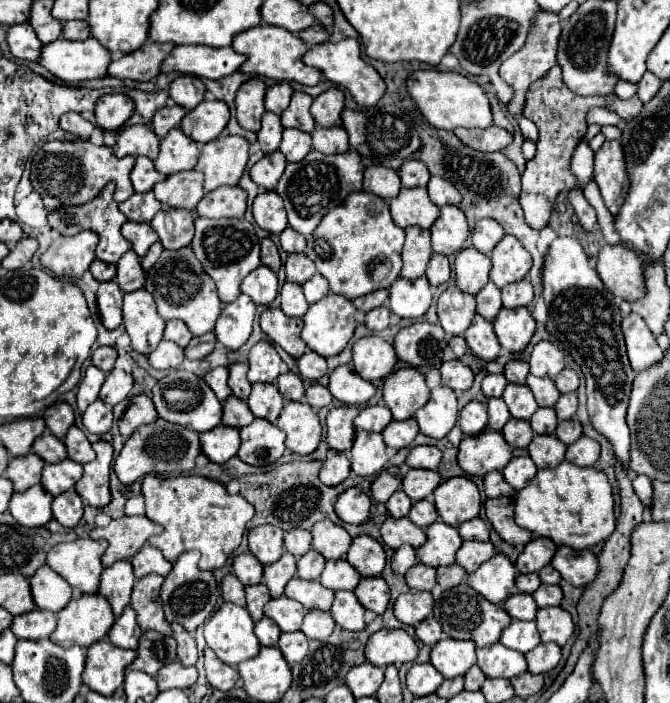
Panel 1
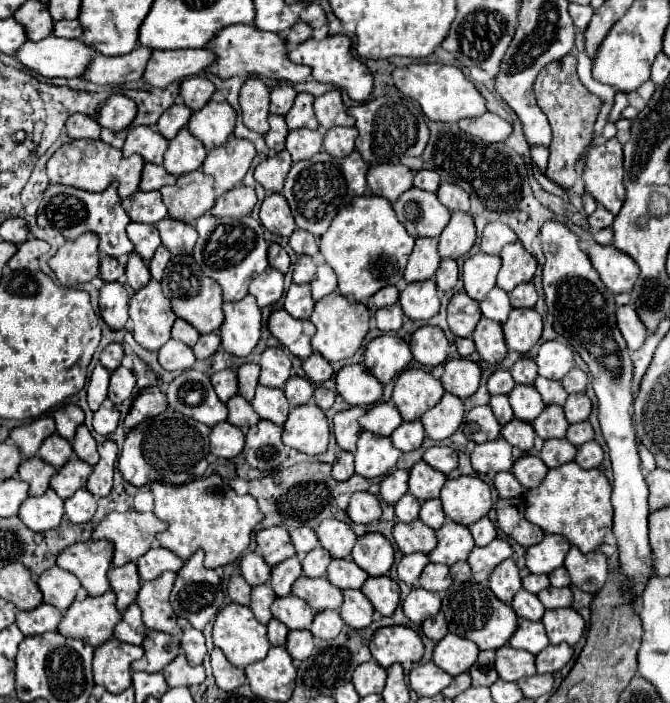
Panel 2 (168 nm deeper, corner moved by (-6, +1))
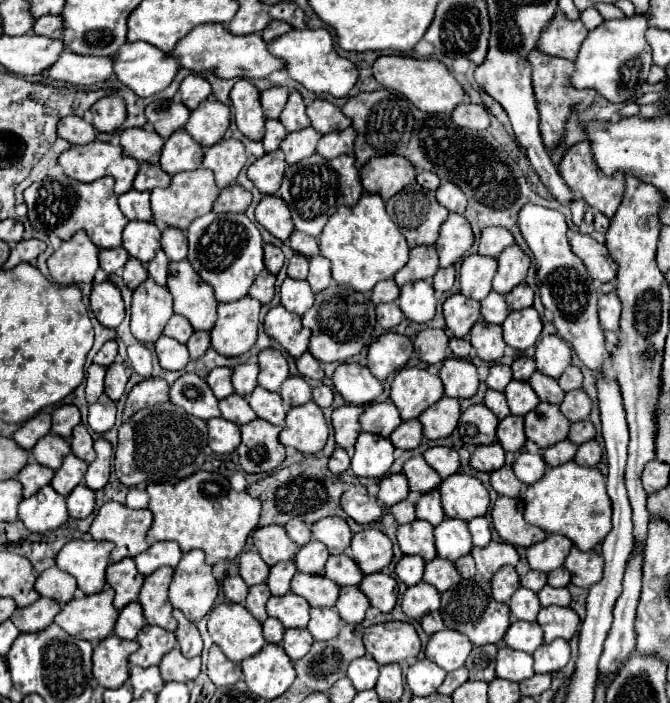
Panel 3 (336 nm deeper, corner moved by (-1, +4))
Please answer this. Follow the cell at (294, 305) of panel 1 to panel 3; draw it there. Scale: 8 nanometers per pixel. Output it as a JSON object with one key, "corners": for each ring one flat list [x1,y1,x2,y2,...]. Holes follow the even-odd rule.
{"corners":[[286,278,282,282,282,306,288,312,294,312,302,316,312,304,314,304,314,294,310,290,310,284,306,280,294,280]]}

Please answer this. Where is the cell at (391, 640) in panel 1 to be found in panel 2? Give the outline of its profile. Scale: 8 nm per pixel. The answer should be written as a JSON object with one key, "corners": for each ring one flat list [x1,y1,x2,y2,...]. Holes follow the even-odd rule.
{"corners":[[381,627,373,633,369,643,373,659,381,667,389,667,393,663,417,663,423,657,423,641,409,627]]}

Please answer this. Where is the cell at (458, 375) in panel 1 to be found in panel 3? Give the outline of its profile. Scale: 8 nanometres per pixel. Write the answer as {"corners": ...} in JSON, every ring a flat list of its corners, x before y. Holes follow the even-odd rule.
{"corners":[[448,358,440,368,440,380,444,384,444,392,450,398,472,398,478,390,478,374,476,366,462,358]]}

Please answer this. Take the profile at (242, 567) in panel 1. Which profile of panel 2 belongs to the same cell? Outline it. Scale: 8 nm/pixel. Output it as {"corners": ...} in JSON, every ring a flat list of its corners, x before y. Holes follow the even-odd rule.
{"corners":[[247,553,241,559,241,573,251,587,269,583,269,579,271,579,271,567,263,561,263,557,259,553]]}

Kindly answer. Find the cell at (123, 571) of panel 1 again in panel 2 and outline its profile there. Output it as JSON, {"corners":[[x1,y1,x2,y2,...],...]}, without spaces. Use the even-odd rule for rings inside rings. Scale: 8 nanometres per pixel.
{"corners":[[127,563,123,567,111,567,107,571,107,577,111,581,111,589,117,595,117,609,123,613,135,601,141,587,137,565]]}

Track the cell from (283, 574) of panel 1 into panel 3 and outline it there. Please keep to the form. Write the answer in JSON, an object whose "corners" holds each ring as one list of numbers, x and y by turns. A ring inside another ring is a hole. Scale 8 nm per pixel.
{"corners":[[288,560,288,562,278,562,270,568,270,576,268,576,268,586,270,586,270,592,274,596,282,596,290,590,290,580,292,576,296,574,296,564,294,560]]}

